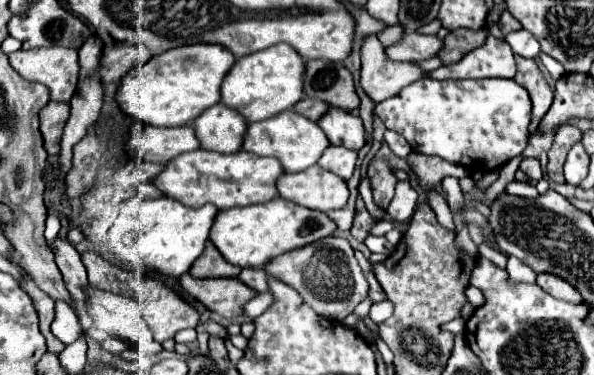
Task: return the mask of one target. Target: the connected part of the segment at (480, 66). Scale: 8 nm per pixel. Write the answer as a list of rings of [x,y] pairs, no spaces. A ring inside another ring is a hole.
[[[490,35],[482,47],[474,49],[458,63],[444,65],[428,73],[428,77],[432,79],[482,79],[482,77],[514,79],[514,75],[516,75],[514,53],[506,41],[500,41],[494,35]]]

